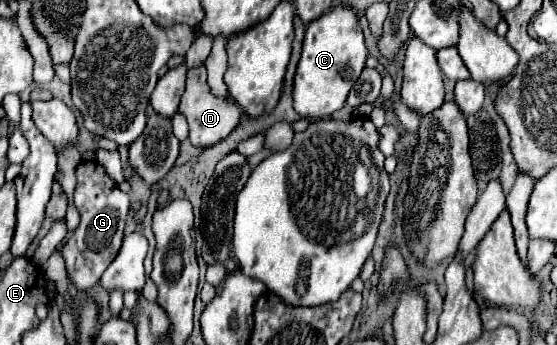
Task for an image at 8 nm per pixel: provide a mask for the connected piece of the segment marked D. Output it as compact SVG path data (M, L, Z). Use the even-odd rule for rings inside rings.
M198 66L198 68L190 68L186 74L186 90L182 94L178 112L188 120L190 126L190 142L198 148L208 148L214 146L216 142L220 142L222 138L226 138L238 124L242 112L238 110L236 104L232 104L230 100L222 100L216 98L208 84L206 84L206 68Z

